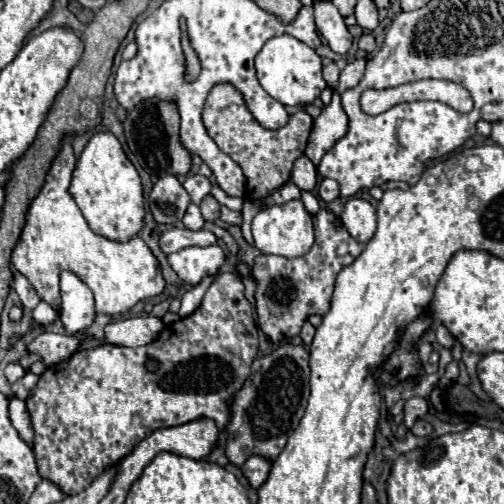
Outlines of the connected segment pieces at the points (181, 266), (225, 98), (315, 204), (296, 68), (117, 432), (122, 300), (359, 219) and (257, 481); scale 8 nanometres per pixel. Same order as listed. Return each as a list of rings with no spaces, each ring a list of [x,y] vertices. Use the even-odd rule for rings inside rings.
[[[220,245],[208,247],[186,247],[184,251],[176,251],[168,255],[168,263],[174,273],[186,285],[198,285],[202,277],[216,275],[226,259],[226,251]]]
[[[218,83],[212,87],[202,111],[202,121],[214,143],[242,167],[246,175],[248,199],[264,199],[290,181],[292,165],[304,153],[312,127],[312,117],[306,111],[298,111],[290,115],[288,125],[284,125],[282,129],[264,129],[252,117],[242,93],[232,83]]]
[[[303,190],[301,200],[304,203],[305,209],[312,216],[315,215],[320,210],[318,199],[311,192]]]
[[[278,35],[266,41],[266,45],[256,55],[256,77],[262,89],[282,105],[308,105],[326,87],[320,57],[314,49],[292,35]]]
[[[220,273],[208,287],[200,307],[192,315],[166,325],[158,339],[146,347],[130,349],[104,343],[94,349],[76,351],[68,361],[48,367],[32,389],[32,395],[26,399],[28,413],[32,409],[32,425],[36,433],[34,455],[38,473],[56,483],[66,495],[76,495],[104,469],[124,459],[142,439],[160,427],[174,427],[192,419],[210,417],[216,421],[218,429],[224,429],[230,419],[230,397],[242,387],[244,379],[248,379],[256,353],[258,327],[254,311],[250,301],[244,297],[242,279],[234,273]],[[146,357],[154,357],[158,361],[158,369],[154,373],[146,369]]]
[[[64,135],[62,147],[46,175],[46,183],[28,207],[24,229],[12,249],[12,267],[30,281],[40,299],[46,301],[56,313],[62,307],[60,273],[72,271],[92,289],[96,299],[96,313],[118,315],[134,307],[138,301],[162,293],[164,279],[160,265],[138,235],[122,243],[106,239],[90,229],[68,193],[74,165],[76,157],[72,149],[72,137]]]
[[[350,197],[344,205],[342,223],[358,243],[368,243],[376,231],[376,209],[366,199]]]
[[[250,457],[244,465],[242,465],[242,473],[246,475],[248,483],[258,489],[266,479],[268,479],[268,473],[270,473],[270,463],[264,459],[264,457]]]

